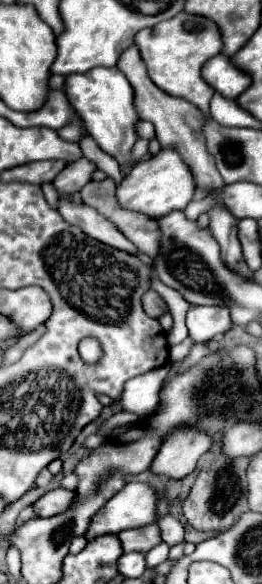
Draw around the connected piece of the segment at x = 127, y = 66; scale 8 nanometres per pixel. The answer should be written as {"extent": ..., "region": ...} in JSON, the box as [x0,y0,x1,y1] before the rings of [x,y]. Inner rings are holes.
{"extent":[117,44,223,192],"region":[[[133,44],[129,50],[125,50],[125,54],[121,54],[121,62],[117,64],[117,68],[127,76],[127,80],[133,84],[133,90],[135,90],[135,104],[137,104],[137,110],[139,110],[139,116],[141,120],[149,120],[155,124],[155,132],[157,132],[157,138],[161,142],[161,146],[177,146],[179,154],[183,156],[183,160],[189,164],[195,180],[197,180],[197,186],[199,188],[205,188],[207,192],[211,190],[217,190],[223,184],[223,178],[221,174],[217,174],[215,170],[215,162],[213,162],[213,156],[209,154],[207,150],[207,144],[205,144],[205,136],[203,136],[203,126],[205,126],[205,116],[203,112],[187,102],[185,98],[177,98],[177,96],[171,96],[167,92],[163,92],[161,88],[157,88],[149,74],[147,74],[147,66],[145,62],[141,60],[139,56],[139,50],[137,46]]]}

